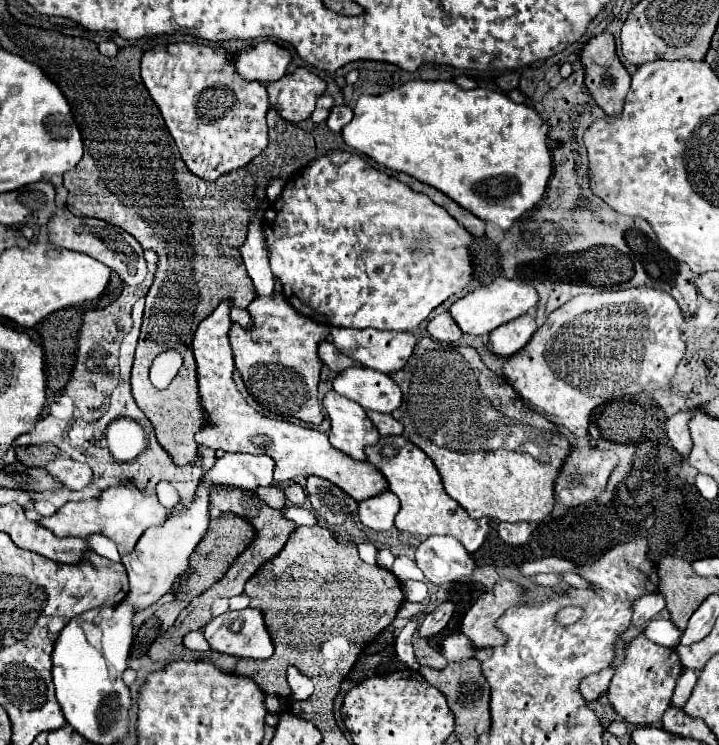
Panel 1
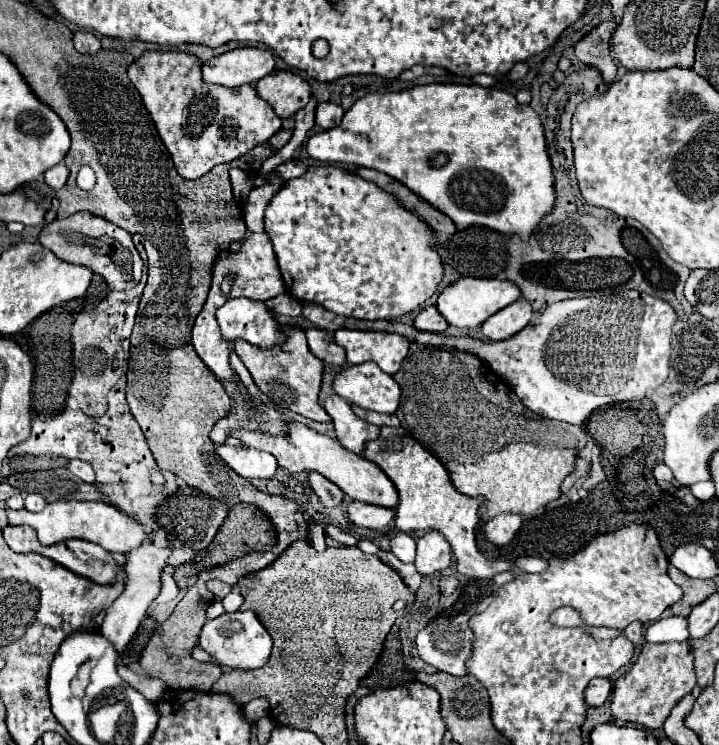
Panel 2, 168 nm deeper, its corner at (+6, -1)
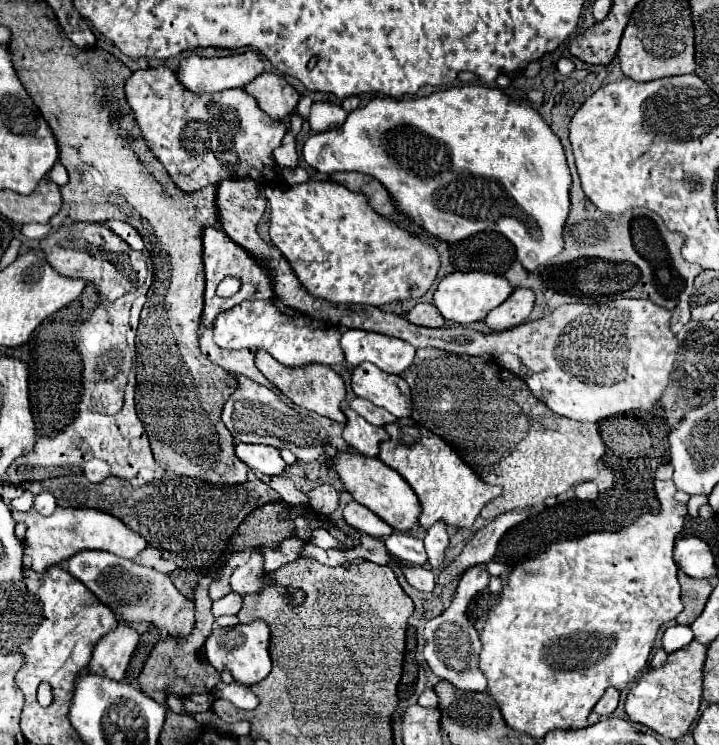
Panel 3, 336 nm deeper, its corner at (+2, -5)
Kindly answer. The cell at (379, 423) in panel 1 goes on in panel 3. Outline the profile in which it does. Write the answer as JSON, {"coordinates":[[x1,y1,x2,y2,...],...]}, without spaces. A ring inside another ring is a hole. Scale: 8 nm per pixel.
{"coordinates":[[362,397,352,399,352,401,350,401,350,407,352,407,358,415,362,415,368,423,374,423,374,425,380,425,380,427,386,425,386,423,394,423,394,421,396,421,396,417,394,417,392,413,386,413,386,409,374,405,372,401,362,399]]}

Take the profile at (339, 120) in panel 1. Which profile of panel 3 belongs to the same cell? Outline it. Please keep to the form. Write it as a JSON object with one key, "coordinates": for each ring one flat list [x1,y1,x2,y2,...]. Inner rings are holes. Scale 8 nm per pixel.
{"coordinates":[[318,101,312,103,310,109,310,117,308,123,312,127,312,131,328,131,328,129,336,129,346,121,346,111,334,103,326,103,326,101]]}

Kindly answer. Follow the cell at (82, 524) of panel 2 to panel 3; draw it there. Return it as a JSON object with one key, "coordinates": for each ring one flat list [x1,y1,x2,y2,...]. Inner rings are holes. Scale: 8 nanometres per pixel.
{"coordinates":[[56,507,56,511,50,517,44,517,34,509,24,511,24,513,12,511,12,515,16,517,16,521,24,521,28,525,26,541,28,541,30,549,26,549,26,555,30,561,30,569,36,573,44,573,48,567,60,565,60,563,68,561,72,555,86,551,86,549,108,551,108,553,114,553,114,555,126,557,126,559,134,559,140,551,146,549,144,537,138,537,138,533,134,533,132,529,126,529,126,525,122,525,122,521,118,521,116,517,110,517,108,513,102,513,98,509]]}

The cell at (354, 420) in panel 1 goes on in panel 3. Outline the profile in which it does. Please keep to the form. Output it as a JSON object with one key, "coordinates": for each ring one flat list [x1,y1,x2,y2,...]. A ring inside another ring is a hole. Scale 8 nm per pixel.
{"coordinates":[[342,407,342,411,348,417,348,423,346,423,344,431,342,431,344,441,350,447,354,447,358,453,366,455,366,457,378,457,380,443,388,439,388,433,384,431,384,427,376,427,376,425,364,421,350,407]]}

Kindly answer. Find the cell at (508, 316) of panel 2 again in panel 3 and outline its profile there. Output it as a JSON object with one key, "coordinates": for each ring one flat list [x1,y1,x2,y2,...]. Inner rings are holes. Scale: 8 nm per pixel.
{"coordinates":[[516,287,510,297,504,301,504,305,498,305,496,309,492,309,484,323,492,329,492,331,504,331,504,329,512,329,520,323,526,321,526,317,530,315,534,307,534,293,532,289,526,287]]}

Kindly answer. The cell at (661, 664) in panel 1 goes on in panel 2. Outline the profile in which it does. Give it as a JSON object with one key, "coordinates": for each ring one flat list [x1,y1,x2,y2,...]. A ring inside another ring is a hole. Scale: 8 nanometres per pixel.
{"coordinates":[[644,643,636,661,614,683,610,711,612,717,626,723,640,723,648,729,660,729,666,721,670,709,682,699,682,695,690,693,696,685,694,663,688,643]]}

